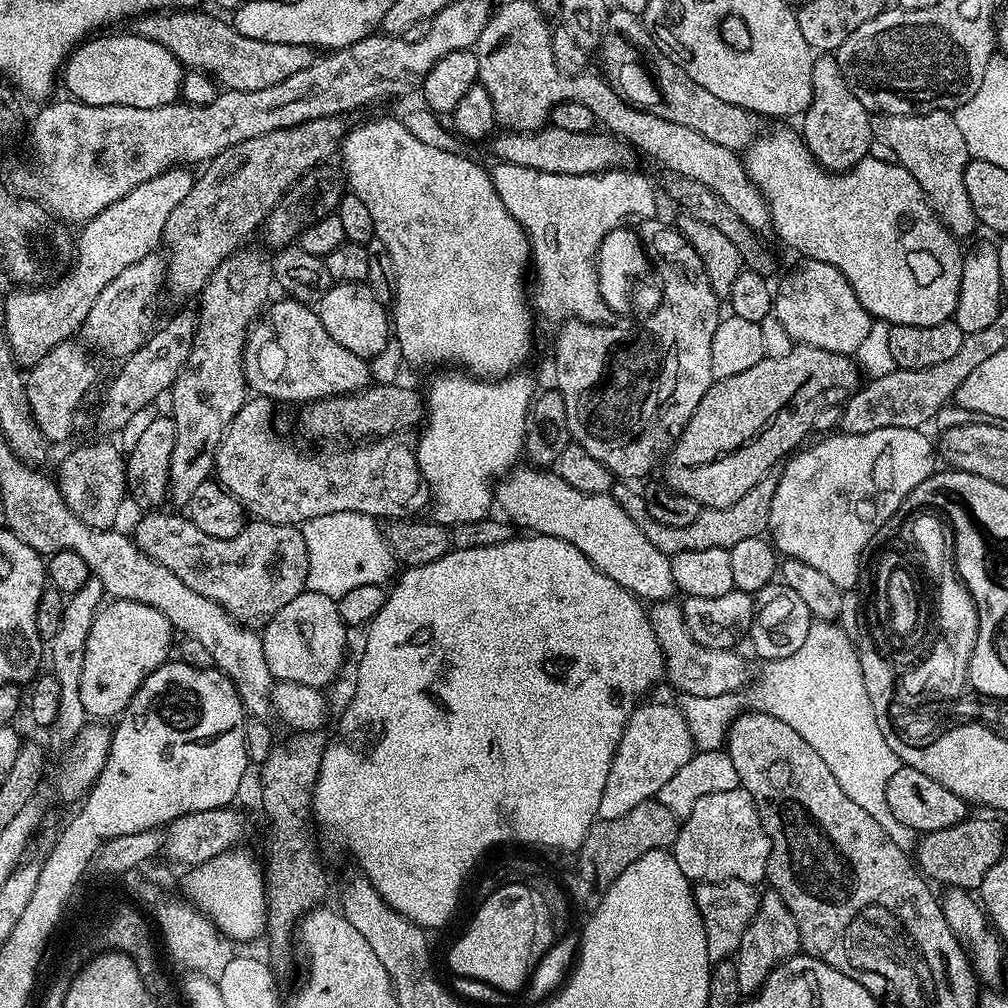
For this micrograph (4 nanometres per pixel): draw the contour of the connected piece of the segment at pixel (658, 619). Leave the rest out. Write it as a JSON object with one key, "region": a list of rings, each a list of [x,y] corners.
{"region":[[[675,599],[655,601],[648,612],[648,621],[652,623],[664,655],[664,676],[677,688],[677,693],[698,698],[716,698],[727,692],[739,693],[740,688],[749,687],[748,664],[739,656],[739,651],[707,648],[694,642],[684,625],[683,607]]]}

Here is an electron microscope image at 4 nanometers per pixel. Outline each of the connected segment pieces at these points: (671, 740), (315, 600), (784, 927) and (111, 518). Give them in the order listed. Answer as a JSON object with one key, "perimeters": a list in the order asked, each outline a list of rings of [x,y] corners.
{"perimeters":[[[[641,703],[632,711],[624,727],[622,738],[606,778],[606,790],[602,790],[602,802],[598,802],[601,820],[622,818],[642,802],[659,797],[662,786],[690,762],[694,751],[688,723],[679,707],[672,704]]],[[[300,592],[262,629],[262,650],[273,681],[302,682],[302,686],[327,689],[327,684],[339,674],[344,664],[348,635],[349,629],[338,614],[336,601],[326,594]]],[[[765,891],[760,898],[760,905],[754,918],[746,926],[746,934],[742,934],[742,942],[738,946],[734,963],[738,970],[738,986],[741,993],[755,994],[766,982],[766,978],[782,962],[801,951],[798,922],[794,922],[794,914],[782,902],[777,892]]],[[[98,440],[80,446],[62,460],[56,475],[57,488],[73,514],[97,531],[113,529],[127,493],[127,463],[117,443]]]]}

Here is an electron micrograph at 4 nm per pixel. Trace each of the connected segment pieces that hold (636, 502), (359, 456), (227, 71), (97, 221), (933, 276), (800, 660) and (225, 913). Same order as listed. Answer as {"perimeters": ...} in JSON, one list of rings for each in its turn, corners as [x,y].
{"perimeters":[[[[775,471],[767,472],[762,478],[758,478],[758,483],[751,490],[746,490],[746,494],[738,498],[738,502],[725,508],[704,508],[698,514],[698,518],[690,522],[690,526],[662,526],[658,518],[648,513],[643,495],[637,489],[635,492],[632,489],[635,487],[631,483],[613,483],[610,494],[616,499],[618,506],[622,506],[622,510],[626,510],[630,518],[634,518],[638,530],[642,530],[642,534],[646,534],[646,538],[650,538],[650,542],[654,542],[654,546],[662,550],[662,554],[674,557],[686,550],[710,550],[711,548],[731,550],[746,538],[764,536],[768,532],[770,522],[770,502],[774,502],[774,490],[779,481],[779,475]]],[[[253,395],[245,399],[244,405],[222,434],[220,445],[215,450],[215,479],[230,495],[238,498],[245,513],[271,524],[295,527],[302,526],[310,518],[342,512],[362,513],[373,518],[382,516],[385,520],[405,519],[419,515],[419,511],[429,505],[431,489],[420,473],[413,445],[410,442],[408,444],[401,435],[368,440],[355,445],[358,447],[352,450],[334,450],[328,454],[300,454],[296,447],[288,445],[272,429],[272,408],[273,401],[267,400],[265,396]]],[[[153,10],[135,17],[134,32],[142,38],[152,39],[168,48],[185,69],[199,70],[208,73],[217,85],[228,90],[266,90],[266,86],[278,86],[278,82],[286,82],[298,70],[306,70],[317,60],[318,52],[311,44],[287,44],[286,42],[270,42],[260,40],[256,36],[242,34],[231,23],[219,20],[216,16],[207,16],[201,10]]],[[[184,166],[165,168],[157,176],[142,182],[142,186],[130,190],[130,194],[126,194],[118,202],[106,206],[106,210],[102,210],[92,220],[87,221],[79,229],[79,232],[81,231],[80,237],[77,240],[75,237],[74,256],[76,252],[76,265],[69,270],[68,276],[62,277],[63,275],[61,275],[43,286],[17,287],[15,289],[17,292],[12,292],[5,298],[2,311],[5,314],[6,338],[8,345],[12,347],[12,354],[17,365],[34,365],[51,348],[75,337],[72,335],[75,332],[77,335],[83,329],[86,314],[90,314],[90,306],[94,306],[98,294],[102,294],[102,290],[106,290],[108,283],[114,278],[118,278],[118,274],[122,274],[122,270],[126,270],[126,266],[134,266],[134,262],[146,258],[151,252],[155,252],[161,247],[166,218],[170,218],[174,206],[178,206],[178,202],[182,202],[182,198],[186,198],[186,194],[190,194],[192,189],[194,176],[193,173],[188,173],[188,170]]],[[[776,128],[773,132],[757,135],[742,156],[745,170],[749,178],[760,188],[768,202],[769,214],[771,216],[771,231],[776,231],[776,236],[784,244],[789,244],[800,256],[809,260],[829,263],[845,275],[846,281],[853,287],[858,302],[867,310],[873,321],[884,321],[889,326],[894,324],[905,324],[906,326],[938,326],[942,322],[953,319],[956,315],[956,303],[960,293],[962,282],[962,248],[959,248],[957,237],[948,231],[947,226],[936,217],[936,212],[928,203],[924,192],[914,182],[914,174],[906,170],[900,164],[890,162],[878,162],[878,158],[865,156],[859,160],[849,172],[828,172],[810,154],[810,150],[804,144],[803,135],[792,128]]],[[[813,619],[806,637],[806,642],[794,654],[781,660],[770,660],[763,665],[760,681],[747,693],[747,707],[754,712],[765,712],[798,730],[814,750],[822,757],[822,762],[830,766],[830,774],[838,778],[838,786],[846,790],[846,795],[857,806],[862,806],[899,848],[915,849],[918,834],[910,826],[902,826],[894,814],[890,814],[890,806],[886,802],[886,786],[890,778],[894,778],[900,764],[898,754],[886,746],[886,738],[882,738],[882,730],[878,730],[878,722],[874,718],[874,706],[870,706],[870,694],[866,694],[866,682],[862,682],[862,666],[860,654],[856,650],[853,637],[836,622],[830,620]]],[[[233,850],[210,858],[210,862],[189,867],[184,876],[184,892],[191,903],[215,924],[215,928],[228,940],[252,940],[265,935],[264,869],[261,861],[255,860],[248,852]]]]}

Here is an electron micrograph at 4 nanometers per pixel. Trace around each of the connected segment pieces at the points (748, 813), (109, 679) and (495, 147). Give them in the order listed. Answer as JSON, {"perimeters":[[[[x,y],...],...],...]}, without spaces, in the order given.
{"perimeters":[[[[745,788],[722,790],[722,794],[706,794],[694,802],[690,814],[683,817],[676,843],[670,851],[682,874],[690,882],[722,882],[741,880],[759,885],[768,874],[771,842],[758,818],[758,810]]],[[[113,599],[105,603],[100,611],[96,613],[94,622],[90,626],[90,638],[86,638],[86,654],[82,662],[82,706],[85,713],[92,718],[108,718],[104,716],[119,717],[124,707],[134,698],[138,686],[154,670],[158,670],[173,655],[174,629],[168,621],[154,606],[146,606],[137,600]]],[[[551,126],[540,128],[536,132],[501,131],[491,137],[492,152],[497,161],[526,166],[546,174],[582,174],[593,176],[599,172],[609,174],[628,170],[635,162],[637,153],[626,140],[620,139],[605,130],[593,130],[582,134],[570,134],[570,130],[558,130]]]]}

